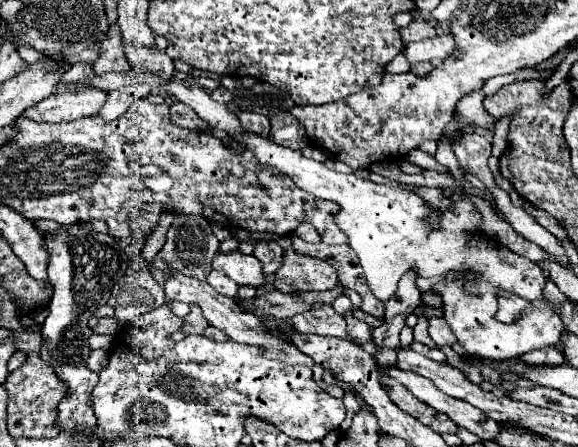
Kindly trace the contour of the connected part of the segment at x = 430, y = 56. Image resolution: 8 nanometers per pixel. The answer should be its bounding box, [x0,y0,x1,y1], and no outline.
[403,35,457,63]

